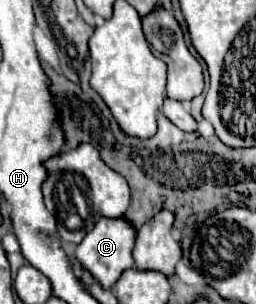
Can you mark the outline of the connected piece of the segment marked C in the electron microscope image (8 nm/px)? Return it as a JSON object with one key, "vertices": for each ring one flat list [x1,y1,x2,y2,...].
{"vertices":[[99,220,95,224,95,228,83,238,83,242,77,246,77,260,79,264,91,272,91,276,97,280,97,284,101,284,103,288,111,288,119,276,133,268,133,244,135,244,135,228,131,224,125,224,125,220]]}

